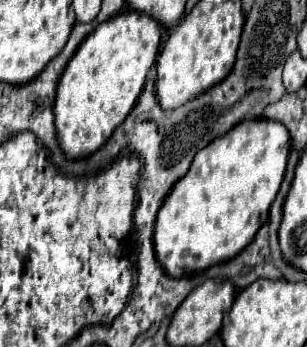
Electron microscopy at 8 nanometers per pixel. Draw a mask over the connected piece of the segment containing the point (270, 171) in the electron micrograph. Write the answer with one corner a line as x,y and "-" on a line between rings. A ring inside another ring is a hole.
247,120
237,124
227,134
215,138
209,146
195,154
191,170
173,186
171,194
159,208
153,246
155,258
161,268
173,276
181,278
189,272
205,270
209,266
221,264
237,256
257,234
259,226
269,216
269,206
275,200
279,186
285,176
287,156
289,156
289,132
277,120

